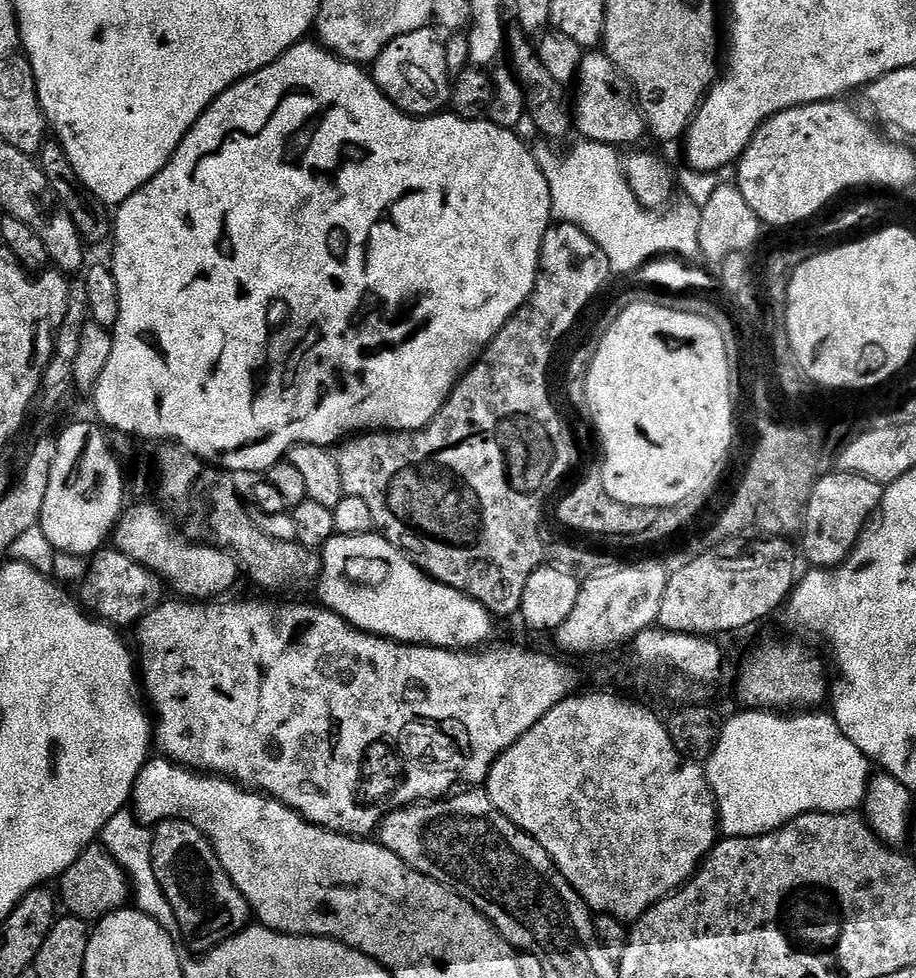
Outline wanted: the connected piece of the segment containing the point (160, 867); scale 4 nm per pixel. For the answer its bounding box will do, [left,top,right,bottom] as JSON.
[152,820,250,950]

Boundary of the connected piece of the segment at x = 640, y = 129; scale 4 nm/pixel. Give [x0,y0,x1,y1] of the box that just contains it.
[574,50,646,144]

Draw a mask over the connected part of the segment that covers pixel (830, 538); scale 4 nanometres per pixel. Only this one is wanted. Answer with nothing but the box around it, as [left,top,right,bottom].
[802,470,885,568]

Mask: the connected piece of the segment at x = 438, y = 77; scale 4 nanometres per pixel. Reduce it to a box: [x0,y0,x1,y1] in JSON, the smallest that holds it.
[370,27,454,116]

